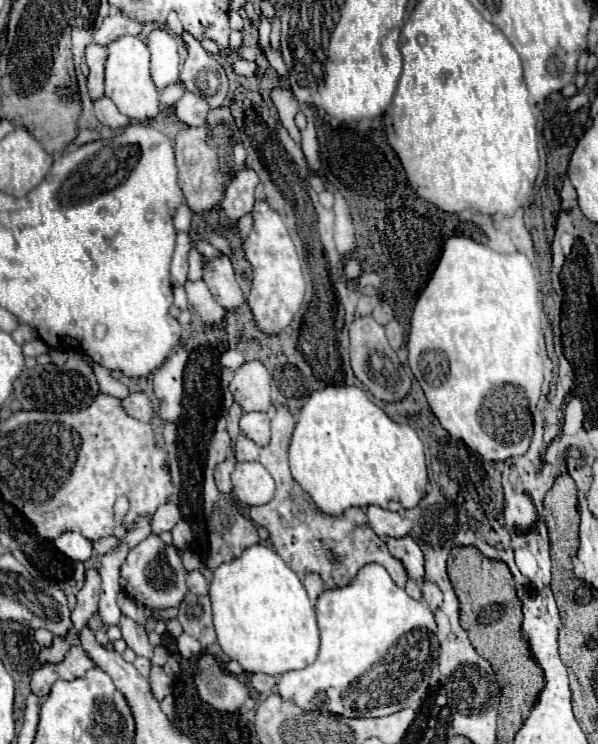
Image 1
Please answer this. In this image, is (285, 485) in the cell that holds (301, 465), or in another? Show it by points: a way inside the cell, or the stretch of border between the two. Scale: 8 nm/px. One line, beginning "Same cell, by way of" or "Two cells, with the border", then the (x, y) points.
Two cells, with the border (296, 417), (297, 423), (288, 450), (289, 468), (292, 477), (313, 499), (313, 502), (320, 511), (332, 515)

